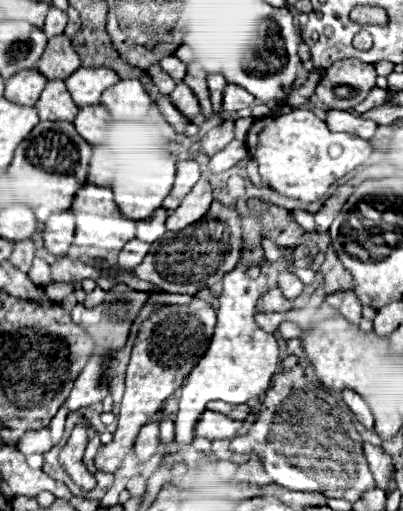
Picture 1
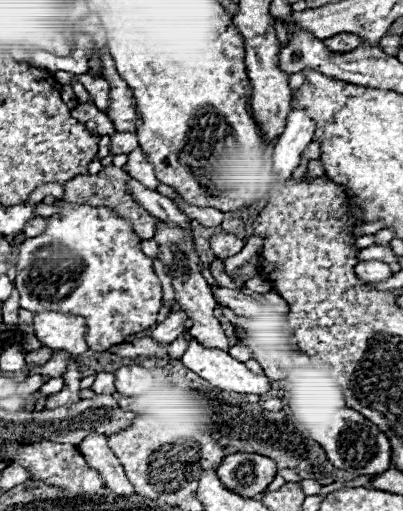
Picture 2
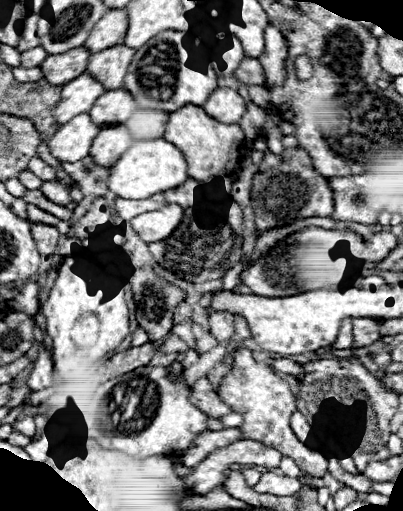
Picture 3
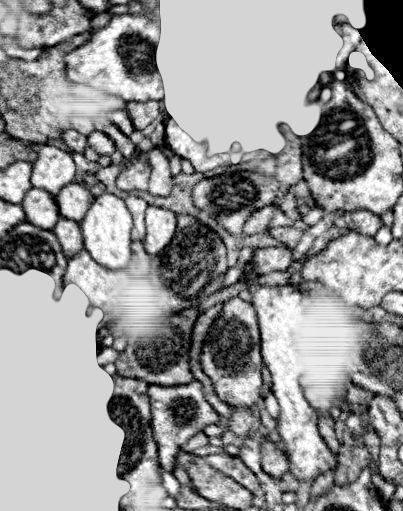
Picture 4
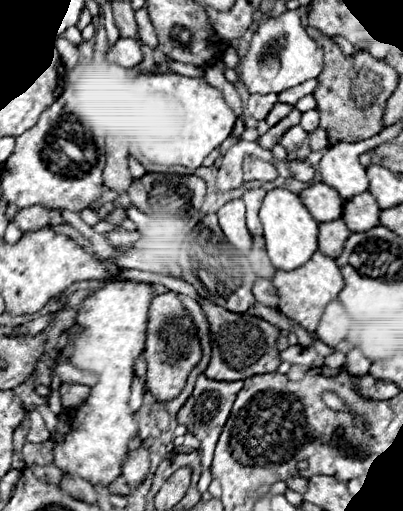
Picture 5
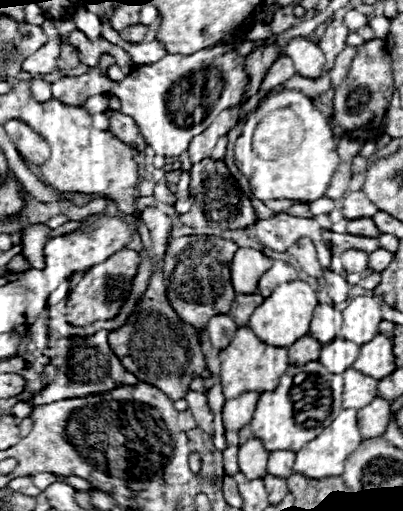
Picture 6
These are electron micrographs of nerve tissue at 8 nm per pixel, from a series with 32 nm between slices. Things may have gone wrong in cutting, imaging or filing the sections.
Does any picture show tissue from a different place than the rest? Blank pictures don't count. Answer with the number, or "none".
2

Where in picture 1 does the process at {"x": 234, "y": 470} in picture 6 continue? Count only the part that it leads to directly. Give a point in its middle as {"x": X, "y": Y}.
{"x": 21, "y": 253}

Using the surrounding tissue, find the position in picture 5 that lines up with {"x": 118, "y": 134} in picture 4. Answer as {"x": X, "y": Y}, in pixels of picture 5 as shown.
{"x": 279, "y": 126}

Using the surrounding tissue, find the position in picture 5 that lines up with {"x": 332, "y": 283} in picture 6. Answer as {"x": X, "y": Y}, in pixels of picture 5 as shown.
{"x": 294, "y": 170}

